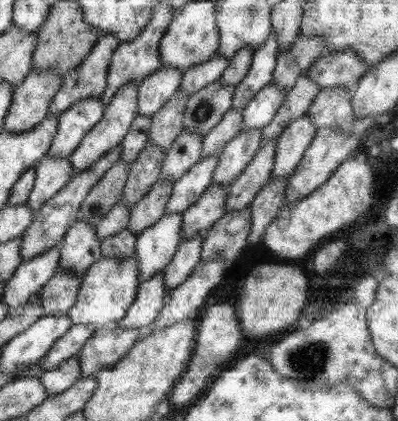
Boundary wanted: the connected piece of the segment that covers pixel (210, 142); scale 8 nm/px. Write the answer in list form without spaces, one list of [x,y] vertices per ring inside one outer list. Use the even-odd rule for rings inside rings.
[[[243,107],[229,109],[220,123],[209,130],[209,133],[204,136],[202,141],[202,158],[220,154],[232,138],[244,129],[243,112]]]

